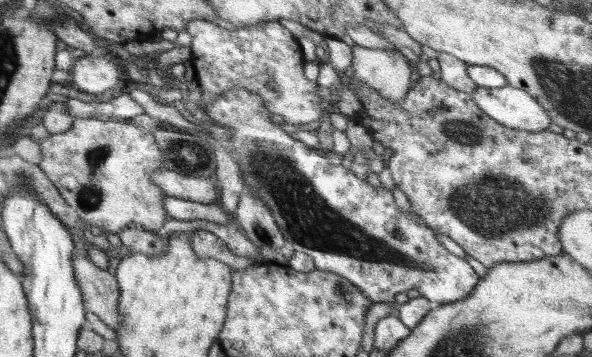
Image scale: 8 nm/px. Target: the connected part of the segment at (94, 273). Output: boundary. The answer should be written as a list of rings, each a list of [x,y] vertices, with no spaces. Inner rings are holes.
[[[72,253],[73,273],[80,287],[83,307],[94,313],[107,327],[116,330],[122,324],[118,311],[120,298],[116,276],[93,264],[91,258]]]

